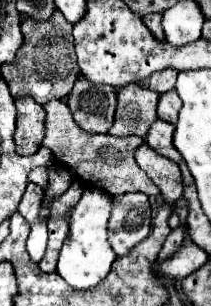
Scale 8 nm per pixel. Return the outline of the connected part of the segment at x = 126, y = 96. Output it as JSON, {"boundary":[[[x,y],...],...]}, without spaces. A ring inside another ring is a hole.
{"boundary":[[[126,85],[118,93],[118,109],[114,117],[114,125],[108,131],[110,135],[126,137],[126,135],[138,135],[146,137],[150,125],[158,119],[156,105],[158,105],[158,93],[150,89],[142,89],[140,85]]]}

